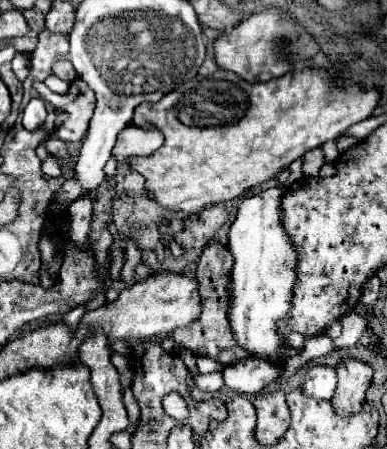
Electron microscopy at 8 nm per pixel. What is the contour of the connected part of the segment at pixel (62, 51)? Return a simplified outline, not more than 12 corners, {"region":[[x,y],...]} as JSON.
{"region":[[39,33],[31,53],[31,71],[23,81],[23,105],[37,97],[31,81],[43,81],[53,63],[69,55],[69,39],[61,33]]}

